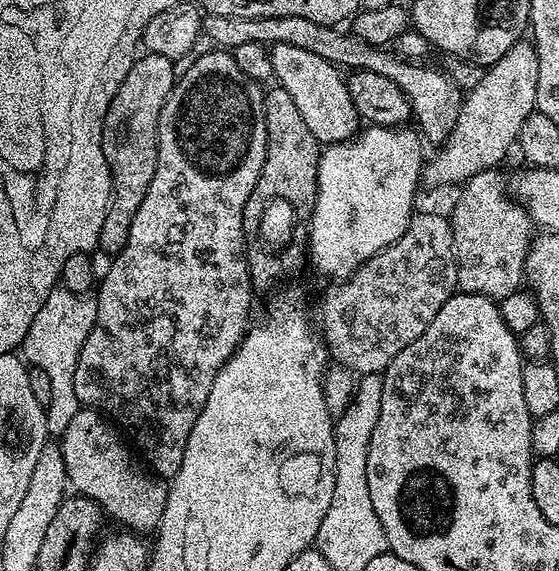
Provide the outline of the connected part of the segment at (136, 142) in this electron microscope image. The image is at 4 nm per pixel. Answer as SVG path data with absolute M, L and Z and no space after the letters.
M144 53L132 61L127 74L122 75L115 95L109 98L109 112L103 121L103 151L111 169L111 208L101 224L98 249L112 256L120 254L129 240L129 228L145 192L159 167L159 117L169 92L175 87L176 63L165 56Z

